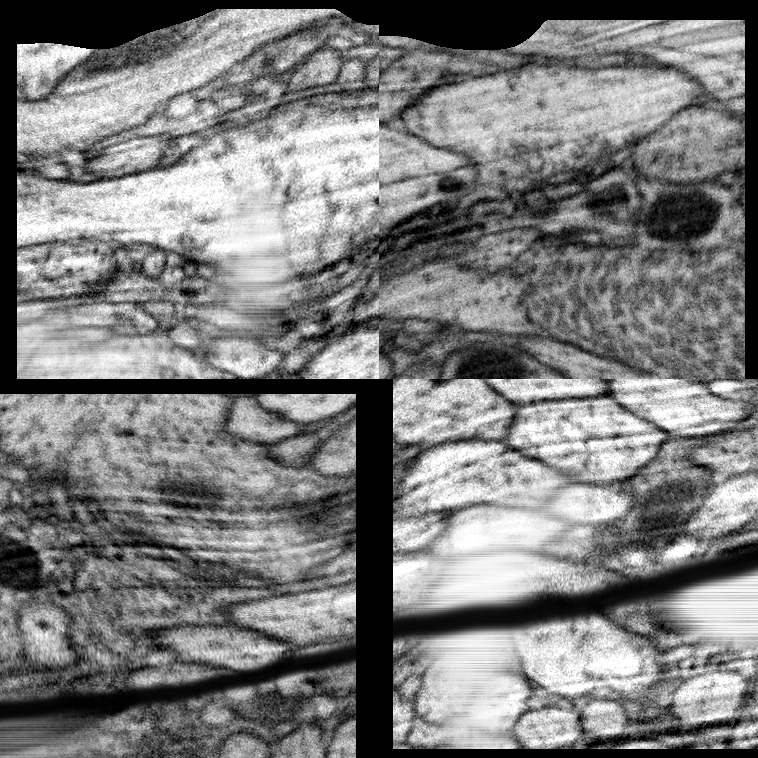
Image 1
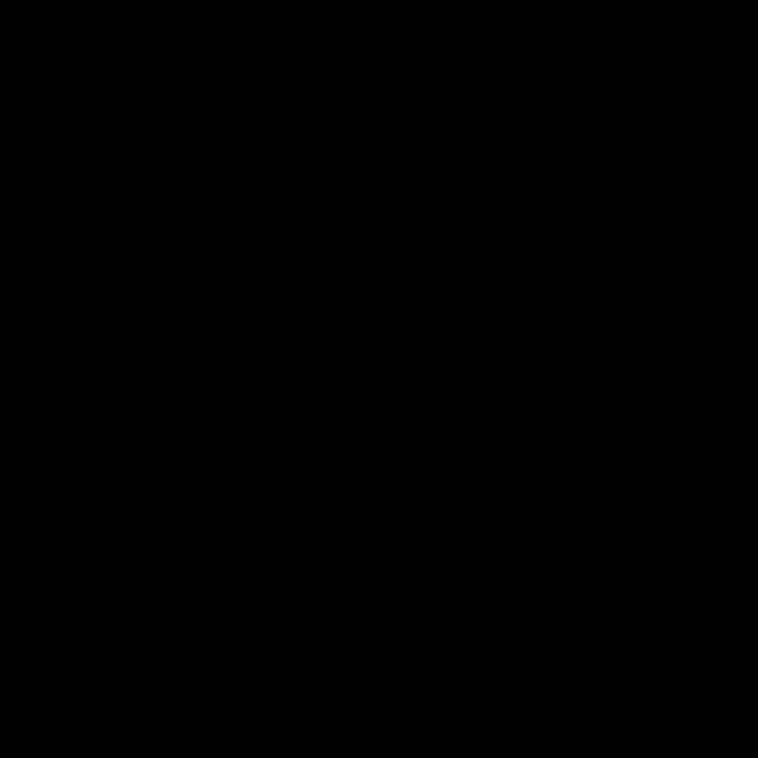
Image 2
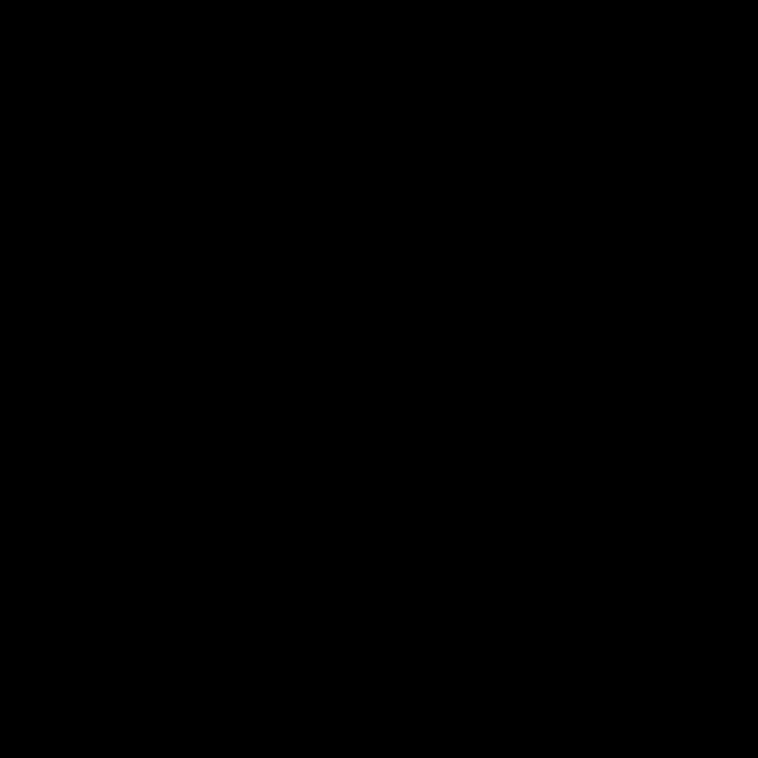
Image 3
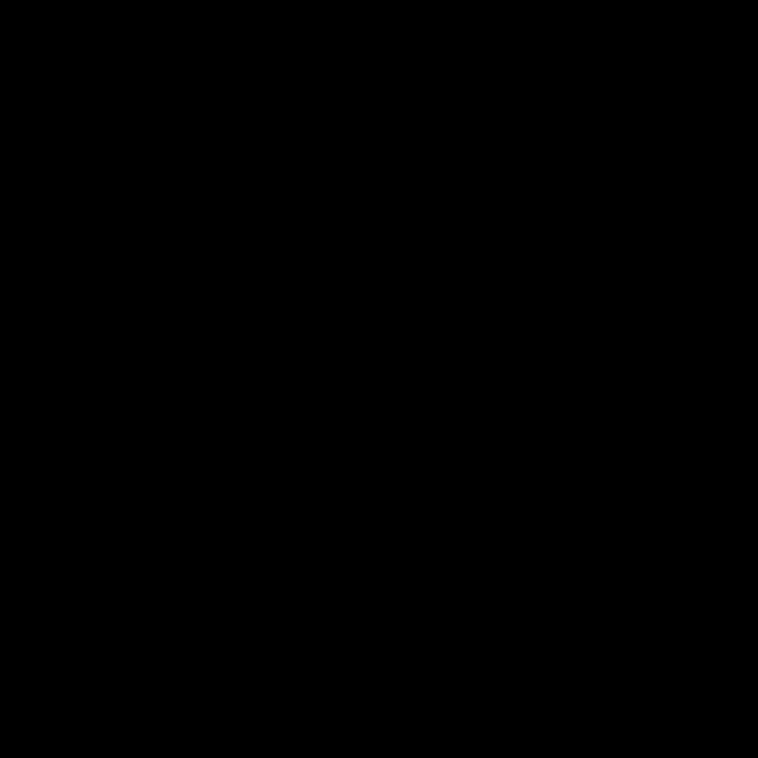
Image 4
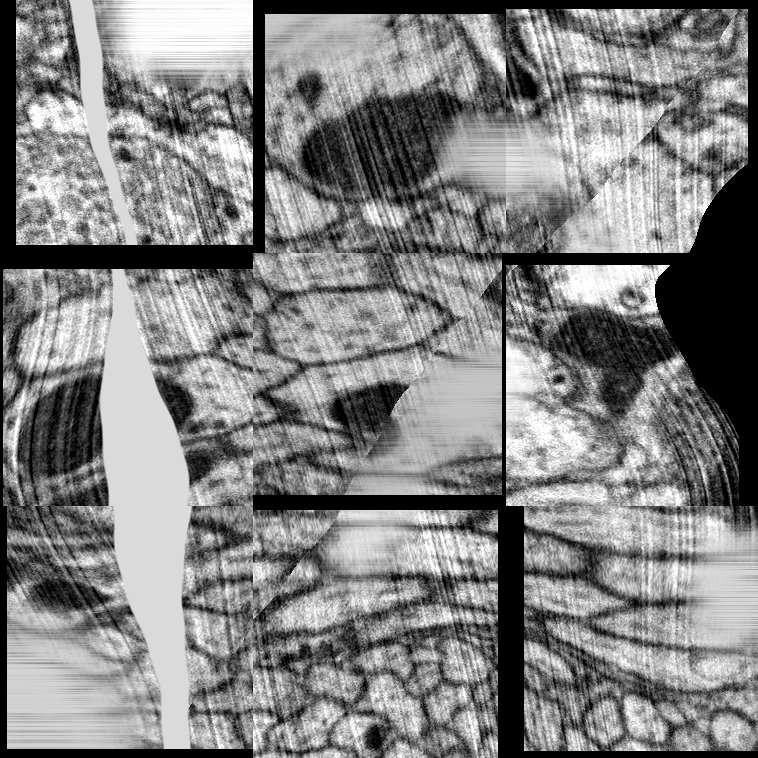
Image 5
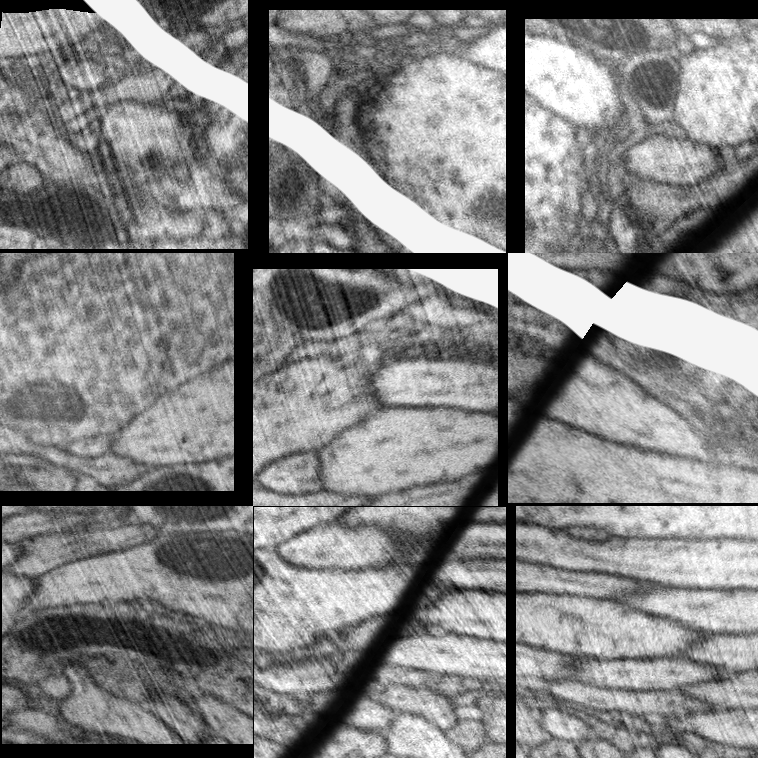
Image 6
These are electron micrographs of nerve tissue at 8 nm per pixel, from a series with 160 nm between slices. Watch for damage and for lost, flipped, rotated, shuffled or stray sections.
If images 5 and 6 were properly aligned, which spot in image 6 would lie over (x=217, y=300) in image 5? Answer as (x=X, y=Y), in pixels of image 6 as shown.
(x=258, y=415)

